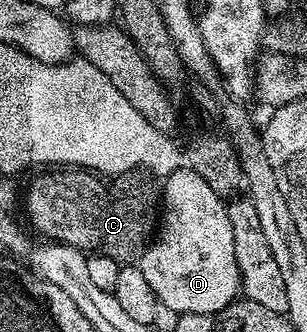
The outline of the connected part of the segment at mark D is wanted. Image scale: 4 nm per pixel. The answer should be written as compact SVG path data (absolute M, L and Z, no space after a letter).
M178 169L171 172L170 175L164 176L163 186L169 191L169 219L165 219L165 232L161 234L161 243L157 243L157 247L153 247L153 251L149 251L149 255L145 255L145 263L140 267L143 277L147 277L151 289L155 289L158 304L162 308L170 307L173 313L186 315L187 313L215 313L221 311L228 303L232 303L234 299L238 298L241 289L239 265L235 265L235 237L231 233L231 221L229 220L229 208L226 200L217 195L215 189L211 189L211 185L207 185L207 181L203 181L203 177L199 177L199 173L188 169Z

